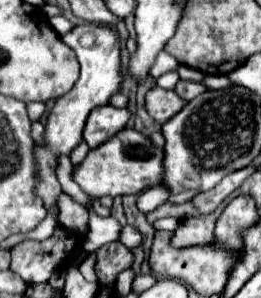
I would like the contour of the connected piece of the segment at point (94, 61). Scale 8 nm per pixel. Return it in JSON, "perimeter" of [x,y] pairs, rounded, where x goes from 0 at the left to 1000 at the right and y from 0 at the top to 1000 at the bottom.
{"perimeter":[[[330,77],[330,84],[284,91],[276,104],[238,117],[238,138],[291,178],[291,198],[307,211],[307,258],[261,312],[245,312],[238,326],[222,326],[207,339],[207,359],[192,366],[176,419],[169,419],[169,480],[130,487],[130,540],[138,540],[130,648],[138,648],[138,661],[161,668],[169,695],[184,708],[207,708],[215,721],[222,721],[222,661],[238,654],[238,634],[230,634],[230,614],[215,594],[222,534],[238,520],[268,520],[307,487],[314,433],[322,433],[337,379],[360,359],[414,346],[421,319],[437,319],[452,305],[452,285],[467,272],[467,258],[460,258],[460,144],[452,144],[452,117],[429,91]]]}

